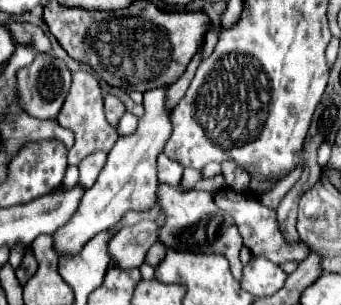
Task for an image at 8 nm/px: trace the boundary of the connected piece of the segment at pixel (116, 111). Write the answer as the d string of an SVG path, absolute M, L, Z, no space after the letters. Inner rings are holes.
M107 95L105 97L105 117L109 121L111 127L117 127L119 119L125 115L125 105L115 97L115 95Z

